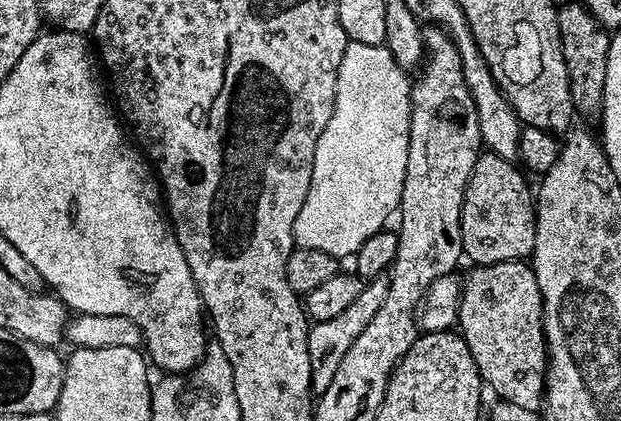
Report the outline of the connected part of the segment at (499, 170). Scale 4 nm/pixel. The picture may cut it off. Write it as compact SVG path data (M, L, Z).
M487 150L481 151L478 162L474 162L460 219L464 256L472 259L473 265L527 261L531 257L536 237L536 206L533 189L528 189L523 175L513 161Z

